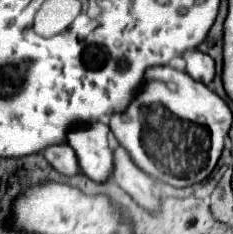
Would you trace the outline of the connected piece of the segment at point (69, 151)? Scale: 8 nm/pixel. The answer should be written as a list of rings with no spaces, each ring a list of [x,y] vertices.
[[[51,146],[43,152],[43,156],[63,176],[75,176],[79,172],[77,156],[71,146]]]

